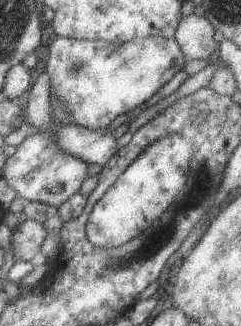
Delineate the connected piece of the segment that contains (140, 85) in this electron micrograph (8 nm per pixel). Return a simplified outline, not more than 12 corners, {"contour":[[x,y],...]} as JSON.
{"contour":[[57,36],[51,97],[105,129],[183,69],[176,38]]}

